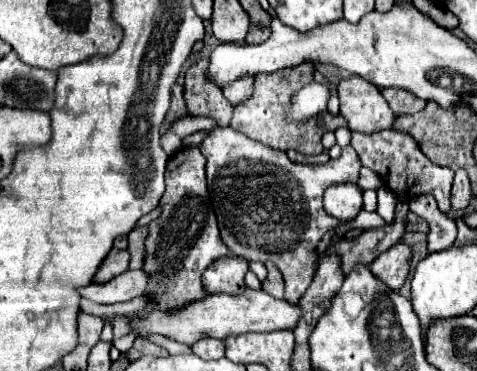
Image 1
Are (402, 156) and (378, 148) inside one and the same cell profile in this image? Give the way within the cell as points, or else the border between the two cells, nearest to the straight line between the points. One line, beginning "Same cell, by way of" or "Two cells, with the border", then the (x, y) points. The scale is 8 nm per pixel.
Same cell, by way of (392, 148)

